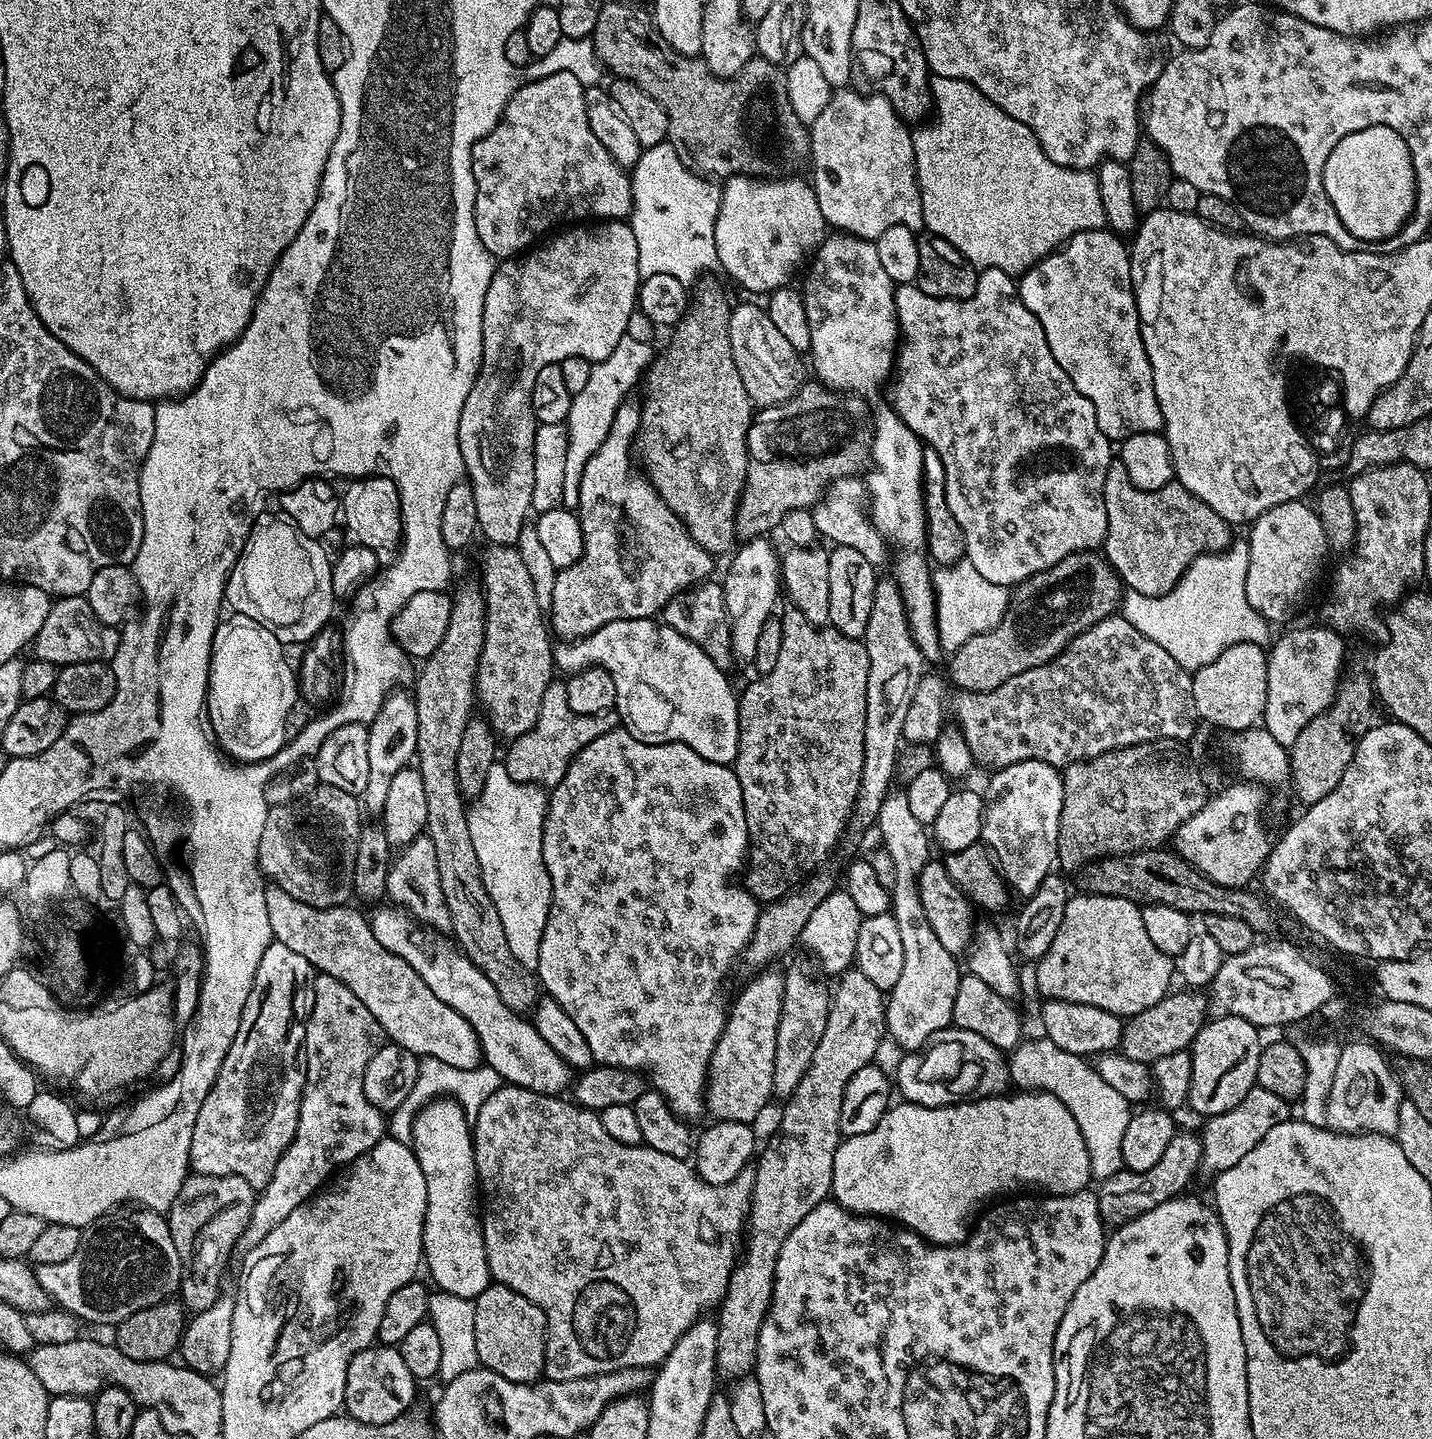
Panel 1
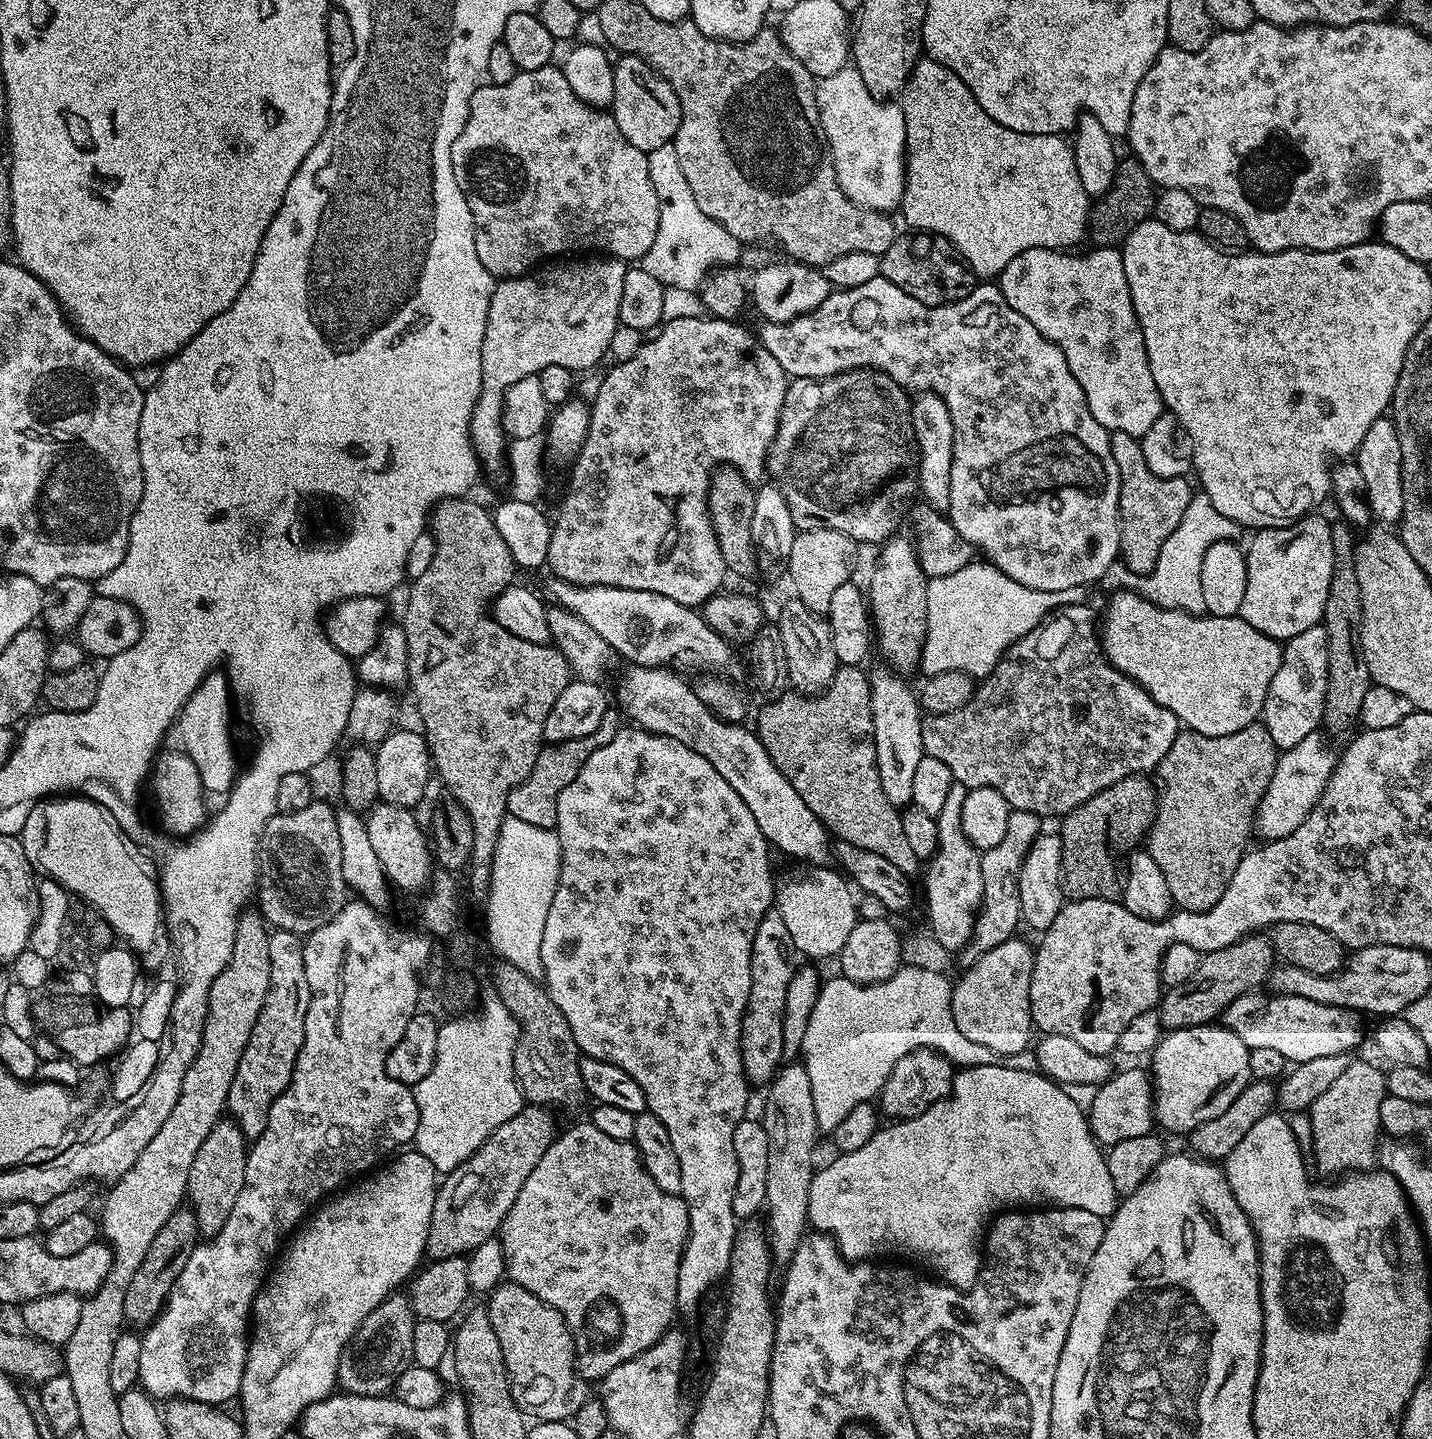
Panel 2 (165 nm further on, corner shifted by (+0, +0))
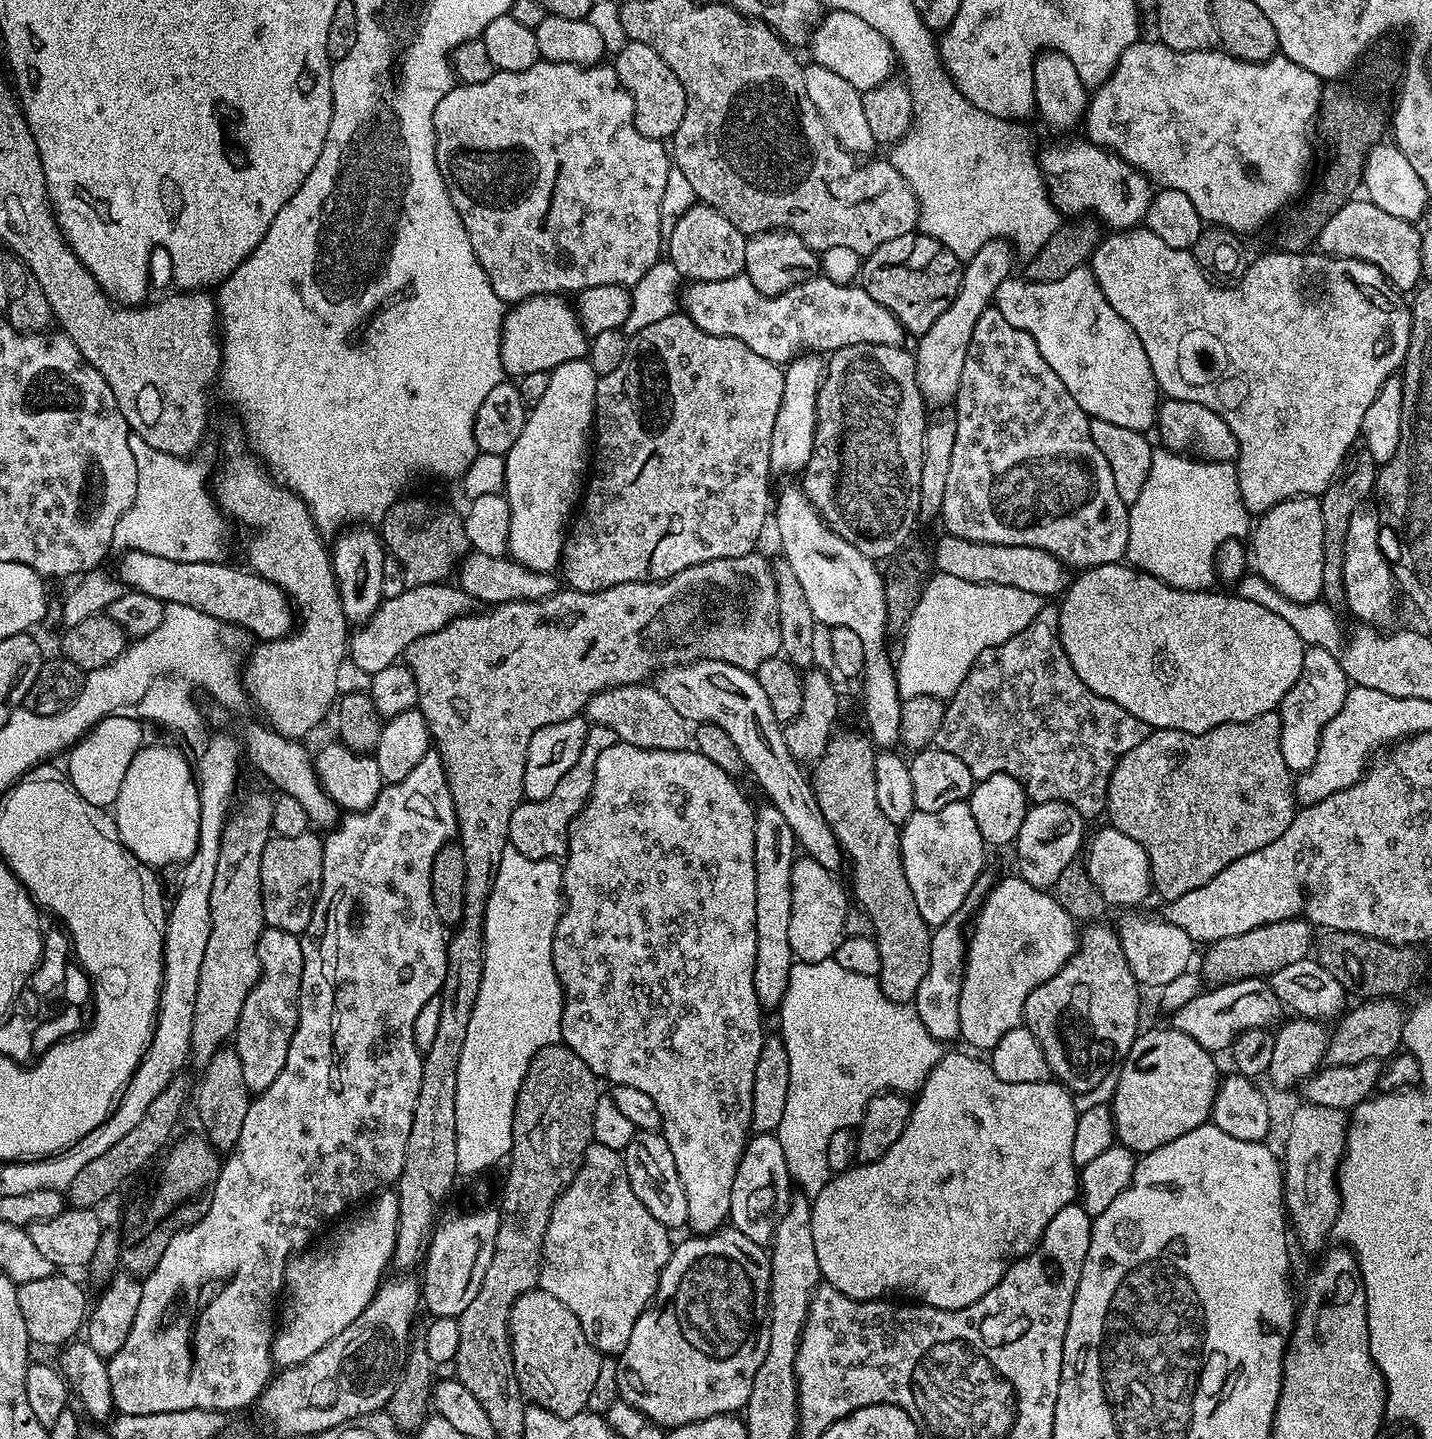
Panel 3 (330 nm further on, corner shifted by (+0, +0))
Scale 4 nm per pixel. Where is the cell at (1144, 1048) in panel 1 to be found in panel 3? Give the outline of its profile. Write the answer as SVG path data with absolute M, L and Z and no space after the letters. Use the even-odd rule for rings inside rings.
M1297 918L1258 926L1254 930L1246 930L1246 934L1234 934L1234 938L1215 940L1203 949L1204 961L1198 965L1198 971L1203 983L1208 986L1232 984L1236 980L1270 978L1273 973L1282 970L1282 966L1309 959L1314 948L1312 932L1313 925L1303 918Z

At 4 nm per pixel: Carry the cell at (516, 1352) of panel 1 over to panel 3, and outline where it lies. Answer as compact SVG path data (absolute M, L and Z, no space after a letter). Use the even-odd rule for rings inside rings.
M538 1286L522 1294L510 1310L508 1337L512 1343L512 1361L520 1394L537 1408L550 1410L562 1418L587 1409L587 1399L598 1379L601 1353L582 1334L578 1318Z

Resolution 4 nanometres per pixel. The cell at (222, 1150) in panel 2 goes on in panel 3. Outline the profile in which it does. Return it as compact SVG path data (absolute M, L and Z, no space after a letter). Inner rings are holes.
M225 1046L217 1050L214 1054L214 1058L210 1058L210 1062L208 1065L203 1067L202 1072L204 1074L201 1076L200 1080L198 1078L198 1083L195 1085L194 1088L194 1104L196 1100L196 1116L200 1119L200 1124L204 1129L202 1129L202 1135L205 1140L208 1141L209 1144L212 1145L213 1148L216 1149L217 1152L221 1154L227 1154L232 1151L232 1147L238 1142L238 1134L242 1134L242 1118L246 1118L246 1110L248 1109L250 1103L250 1093L248 1091L248 1087L246 1086L246 1078L242 1074L242 1062L238 1058L238 1054L236 1053L235 1047L232 1046Z

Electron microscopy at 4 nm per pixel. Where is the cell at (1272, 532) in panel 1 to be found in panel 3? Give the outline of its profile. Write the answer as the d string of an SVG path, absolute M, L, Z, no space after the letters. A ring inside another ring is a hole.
M1295 496L1278 502L1270 511L1263 513L1255 521L1254 531L1250 536L1250 560L1253 565L1256 563L1255 571L1259 576L1266 578L1266 582L1270 582L1270 586L1274 586L1278 594L1299 604L1320 600L1322 596L1322 506L1319 499L1315 496Z

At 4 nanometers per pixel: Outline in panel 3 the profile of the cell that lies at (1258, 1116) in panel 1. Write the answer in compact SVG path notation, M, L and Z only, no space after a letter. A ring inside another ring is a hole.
M1381 998L1357 1003L1357 1008L1349 1007L1339 1021L1341 1024L1336 1029L1331 1029L1327 1063L1334 1066L1354 1066L1367 1060L1384 1062L1396 1056L1401 1051L1402 1041L1405 1039L1406 1012L1405 1009L1400 1009L1400 1003L1396 998Z

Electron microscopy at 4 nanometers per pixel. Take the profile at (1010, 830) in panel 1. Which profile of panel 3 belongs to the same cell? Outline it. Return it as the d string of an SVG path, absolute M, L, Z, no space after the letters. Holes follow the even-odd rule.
M991 870L981 872L980 876L970 886L970 894L966 894L966 902L942 926L931 929L930 938L930 967L926 969L926 975L922 977L922 983L918 986L914 1005L922 1025L926 1026L928 1034L941 1042L956 1040L960 1035L960 1023L958 1022L958 998L962 998L962 978L964 977L964 959L968 956L968 942L966 939L966 925L970 918L979 912L984 899L988 897L988 891L998 879L997 873Z

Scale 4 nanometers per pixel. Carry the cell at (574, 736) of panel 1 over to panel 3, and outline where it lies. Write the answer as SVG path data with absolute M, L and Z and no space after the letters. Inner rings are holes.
M592 724L588 737L582 746L582 754L578 754L578 762L562 774L558 786L550 793L550 798L541 800L524 800L510 814L508 842L510 847L518 850L518 854L526 854L526 858L535 860L560 860L568 855L568 831L576 821L577 814L586 806L594 786L594 766L598 766L598 757L602 750L610 750L617 743L614 730L601 724Z

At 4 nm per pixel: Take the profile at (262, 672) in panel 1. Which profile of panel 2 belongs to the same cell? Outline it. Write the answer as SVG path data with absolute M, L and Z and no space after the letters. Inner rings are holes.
M213 670L190 694L182 710L172 721L171 739L176 739L175 747L189 756L198 768L205 793L231 792L236 783L236 748L232 745L232 704L228 677L223 671ZM229 700L229 701L228 701Z

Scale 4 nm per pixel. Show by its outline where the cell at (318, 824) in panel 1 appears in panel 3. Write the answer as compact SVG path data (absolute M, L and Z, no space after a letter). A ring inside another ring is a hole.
M311 831L297 836L273 835L269 837L266 849L262 850L262 910L267 927L302 934L310 922L312 907L316 905L317 894L320 893L324 849L323 839L319 835L317 837L312 835Z

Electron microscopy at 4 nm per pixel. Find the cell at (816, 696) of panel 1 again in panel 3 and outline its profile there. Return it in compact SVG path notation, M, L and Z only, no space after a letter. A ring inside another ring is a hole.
M837 731L829 740L822 758L811 769L810 779L818 806L822 806L822 814L840 843L843 855L856 863L850 896L874 924L878 954L882 954L878 977L881 990L886 998L906 1004L915 1001L918 986L930 967L932 934L918 911L918 902L914 902L910 882L906 882L900 853L900 828L890 822L878 806L874 786L877 749L871 739L860 732Z

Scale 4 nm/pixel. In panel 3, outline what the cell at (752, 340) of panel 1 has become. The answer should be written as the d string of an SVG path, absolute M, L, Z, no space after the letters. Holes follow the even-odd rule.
M696 202L676 220L666 236L666 256L685 281L714 282L741 275L746 262L746 237L718 210Z

